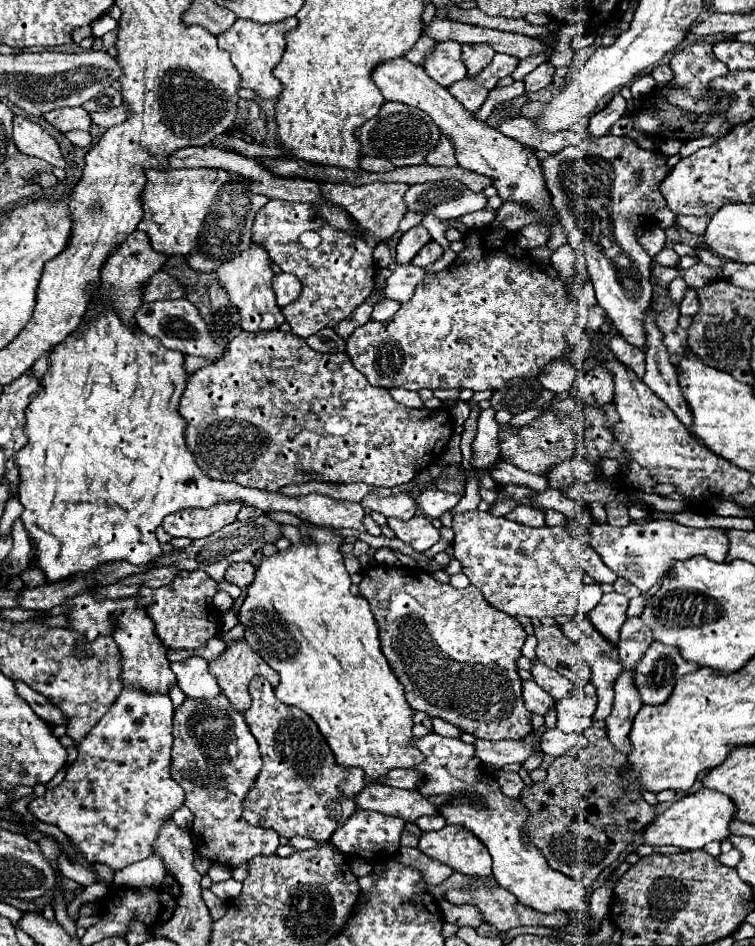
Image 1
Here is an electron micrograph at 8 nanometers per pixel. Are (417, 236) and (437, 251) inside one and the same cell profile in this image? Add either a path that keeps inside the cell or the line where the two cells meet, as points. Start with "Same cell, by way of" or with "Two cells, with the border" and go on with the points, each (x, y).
Two cells, with the border (411, 263), (413, 258), (419, 253), (419, 250), (432, 239)

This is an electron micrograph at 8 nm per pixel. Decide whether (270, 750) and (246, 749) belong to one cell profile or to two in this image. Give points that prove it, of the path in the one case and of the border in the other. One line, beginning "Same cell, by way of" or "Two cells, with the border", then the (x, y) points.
Two cells, with the border (243, 713), (251, 734), (255, 736), (259, 743), (262, 758), (262, 768), (259, 776), (257, 776), (255, 788), (248, 793), (244, 804)

